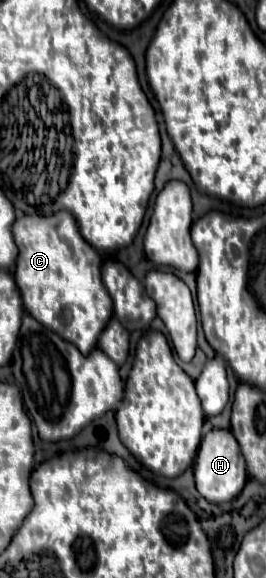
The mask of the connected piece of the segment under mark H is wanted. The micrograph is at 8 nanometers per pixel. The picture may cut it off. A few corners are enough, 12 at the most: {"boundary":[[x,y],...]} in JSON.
{"boundary":[[209,430],[195,482],[209,502],[233,500],[247,482],[231,430]]}

